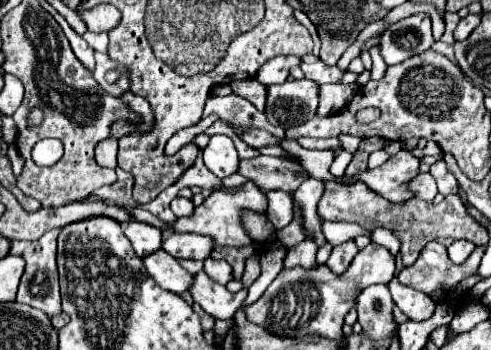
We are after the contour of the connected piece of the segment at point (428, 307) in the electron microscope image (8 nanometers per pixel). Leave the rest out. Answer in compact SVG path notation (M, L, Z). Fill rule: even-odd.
M393 277L389 281L389 289L391 289L391 295L393 295L393 301L397 303L397 307L411 319L411 321L425 321L433 315L435 311L435 301L421 293L421 291L415 291L411 287L405 287L399 283L397 277Z

